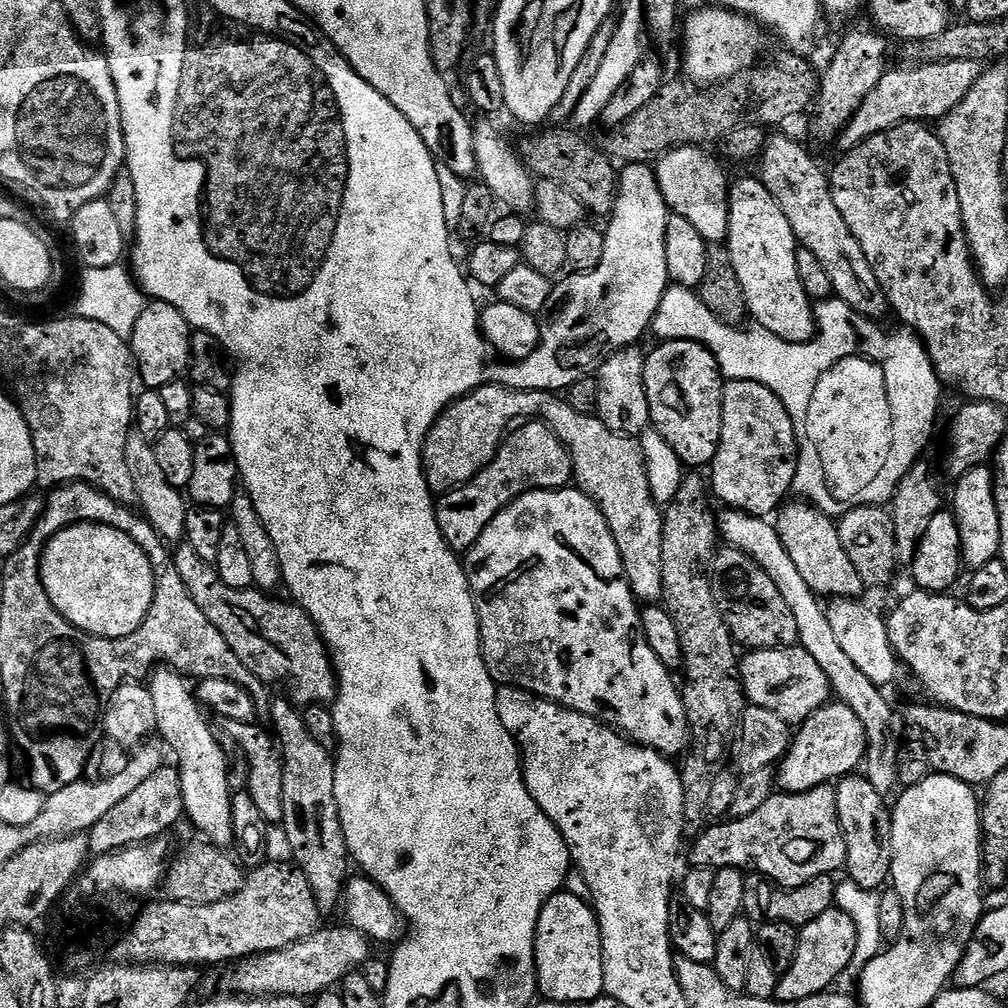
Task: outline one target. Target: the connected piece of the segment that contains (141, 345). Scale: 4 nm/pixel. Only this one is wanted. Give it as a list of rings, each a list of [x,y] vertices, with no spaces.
[[[161,300],[145,303],[134,324],[130,347],[139,379],[143,382],[145,380],[149,389],[159,390],[171,380],[181,379],[187,373],[193,331],[192,325],[186,322],[184,315],[174,306]]]

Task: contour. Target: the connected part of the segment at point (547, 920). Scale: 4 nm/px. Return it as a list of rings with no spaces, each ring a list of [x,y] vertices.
[[[561,890],[555,892],[546,902],[546,906],[542,906],[542,910],[538,914],[538,926],[536,927],[536,987],[539,995],[545,1001],[552,1001],[554,1003],[586,1003],[605,995],[604,975],[602,974],[602,934],[600,933],[600,923],[596,917],[595,908],[592,907],[591,903],[583,895],[581,895],[582,897],[575,896],[574,893],[568,891]]]

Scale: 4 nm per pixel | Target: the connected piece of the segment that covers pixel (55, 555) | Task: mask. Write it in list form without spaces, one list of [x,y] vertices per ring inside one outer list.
[[[81,521],[56,532],[44,548],[40,579],[64,620],[105,640],[128,637],[145,621],[156,589],[153,567],[129,535],[105,524]]]

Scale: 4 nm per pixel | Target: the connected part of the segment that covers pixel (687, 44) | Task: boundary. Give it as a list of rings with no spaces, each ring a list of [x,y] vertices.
[[[713,6],[713,8],[706,8],[703,10],[703,12],[696,12],[694,13],[689,19],[688,17],[685,19],[684,27],[686,26],[686,30],[682,32],[682,40],[684,36],[684,66],[686,68],[685,75],[687,76],[687,79],[689,81],[692,81],[693,83],[698,83],[702,86],[712,86],[718,83],[721,83],[723,81],[728,80],[732,76],[736,76],[740,72],[745,72],[749,68],[753,67],[757,63],[757,56],[758,56],[758,48],[760,46],[760,32],[761,29],[757,27],[757,25],[747,16],[745,16],[743,13],[737,13],[733,12],[732,9],[724,9],[719,6]]]

